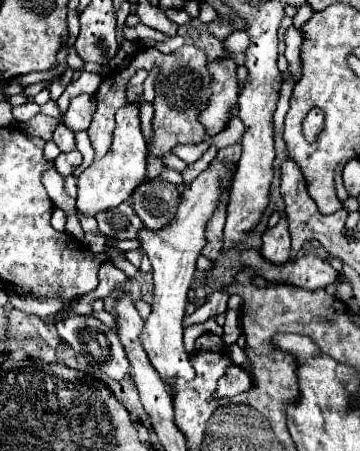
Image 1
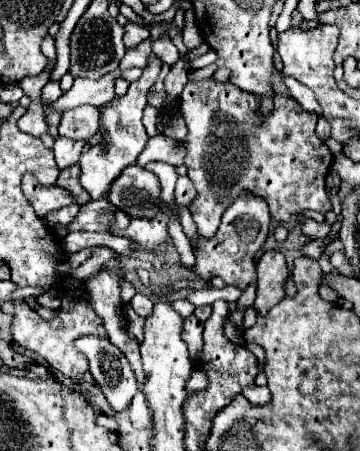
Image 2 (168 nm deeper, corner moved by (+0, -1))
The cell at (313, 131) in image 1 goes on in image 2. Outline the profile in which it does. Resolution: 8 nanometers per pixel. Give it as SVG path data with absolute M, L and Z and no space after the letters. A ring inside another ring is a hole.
M204 79L190 81L184 87L180 95L180 115L184 117L188 127L188 135L182 141L186 149L184 165L188 167L188 177L196 185L196 199L188 209L202 237L212 237L216 233L224 211L242 191L250 191L262 197L268 203L270 217L278 223L288 223L290 215L296 215L306 209L318 213L328 213L332 209L330 199L326 195L326 169L330 171L334 157L326 143L316 135L316 113L304 111L300 103L286 91L274 91L272 101L274 111L266 115L266 119L260 119L256 117L260 109L260 97L238 89L230 81L218 83L214 79Z

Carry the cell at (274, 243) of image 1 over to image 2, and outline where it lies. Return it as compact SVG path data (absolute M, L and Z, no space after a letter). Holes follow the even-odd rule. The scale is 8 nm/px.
M266 251L256 263L256 271L258 271L258 285L252 309L258 315L266 315L272 305L276 305L280 299L286 297L284 285L290 277L290 271L280 251Z

